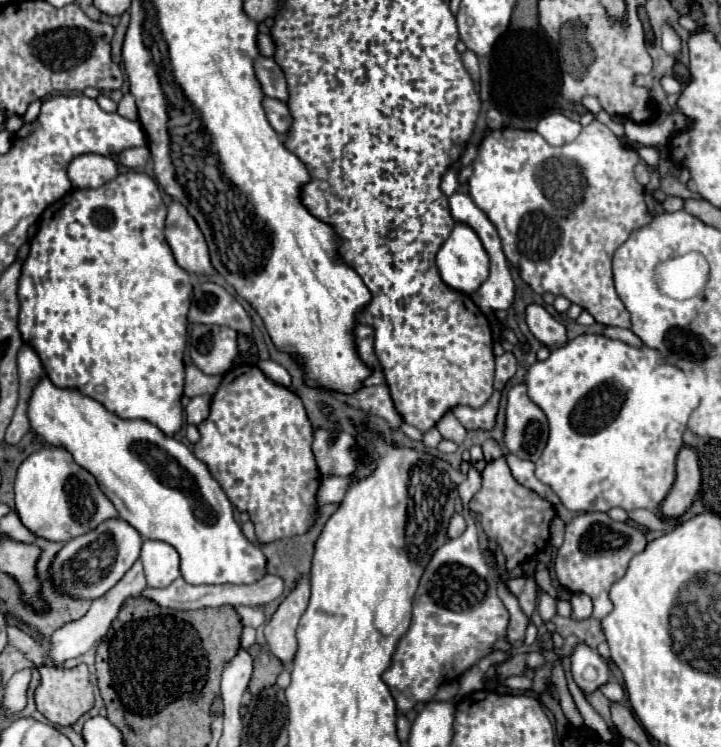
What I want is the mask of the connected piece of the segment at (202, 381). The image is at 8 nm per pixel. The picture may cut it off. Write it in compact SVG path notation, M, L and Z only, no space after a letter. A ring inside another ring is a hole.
M195 366L185 368L185 396L187 398L215 394L219 382L221 382L219 376L207 376L207 374L199 372L199 368L195 368Z

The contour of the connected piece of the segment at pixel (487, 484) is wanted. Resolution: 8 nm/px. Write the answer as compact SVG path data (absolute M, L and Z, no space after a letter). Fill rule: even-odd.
M505 456L489 462L485 470L481 472L483 486L481 490L471 498L469 510L475 514L481 514L481 526L485 534L499 542L507 562L507 570L511 572L519 564L523 564L533 554L541 552L549 540L549 524L553 520L553 506L537 496L533 490L519 486L509 470L509 464Z

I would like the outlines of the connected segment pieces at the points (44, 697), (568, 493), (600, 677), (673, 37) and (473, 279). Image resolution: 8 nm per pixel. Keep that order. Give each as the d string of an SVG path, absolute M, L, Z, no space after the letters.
M79 664L75 668L53 668L53 666L39 666L41 680L35 688L35 702L37 710L55 726L67 728L73 726L83 714L93 710L95 706L95 694L89 680L89 672L85 664Z
M567 320L567 326L569 326L569 338L575 338L571 342L567 342L563 348L557 348L551 352L551 356L543 362L535 362L529 372L527 372L527 378L525 378L525 384L529 388L529 396L531 400L547 414L549 418L549 442L541 454L541 458L535 462L535 476L553 488L553 492L559 496L561 504L571 510L571 512L609 512L611 508L619 506L623 510L635 510L635 508L647 508L647 510L659 510L659 504L665 500L667 492L671 490L673 486L673 480L675 480L675 456L677 452L683 448L683 432L687 428L687 420L691 416L691 412L699 406L699 396L695 392L695 386L691 384L689 376L665 362L665 356L655 350L655 348L649 348L649 346L641 346L641 348L635 348L635 346L629 346L621 340L613 340L613 338L607 338L607 336L597 336L597 334L583 334L583 332L595 332L595 328L599 328L597 324L595 326L579 326L577 322L573 320Z
M581 644L571 654L571 670L573 678L581 690L595 690L609 680L607 662L589 646Z
M663 26L663 48L665 48L665 52L669 52L673 56L677 56L681 50L681 40L677 38L677 34L671 26Z
M455 224L451 236L445 240L441 250L437 252L437 266L445 284L463 294L475 292L475 288L479 288L489 278L489 256L479 236L475 234L475 230L467 228L467 224Z

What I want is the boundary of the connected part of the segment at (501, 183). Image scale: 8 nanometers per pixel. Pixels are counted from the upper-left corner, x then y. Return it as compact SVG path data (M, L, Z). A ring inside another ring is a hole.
M593 120L591 124L587 124L581 134L563 146L551 146L547 144L547 140L543 136L539 136L535 130L513 130L513 128L499 128L493 130L479 146L479 156L473 162L473 174L469 178L469 196L473 198L473 202L487 214L487 218L495 224L501 244L503 244L503 252L507 256L507 260L519 270L521 278L537 292L537 294L545 294L551 292L555 296L565 296L569 298L573 304L579 304L583 310L587 310L599 324L605 326L619 326L619 328L629 328L631 326L631 316L625 308L625 304L621 302L617 290L615 290L615 282L613 282L613 270L611 270L611 260L615 250L625 244L625 240L631 236L631 232L635 228L647 226L655 216L649 212L647 204L645 204L645 190L643 186L637 182L635 178L635 166L639 164L639 154L633 148L625 148L621 144L621 140L599 120Z

